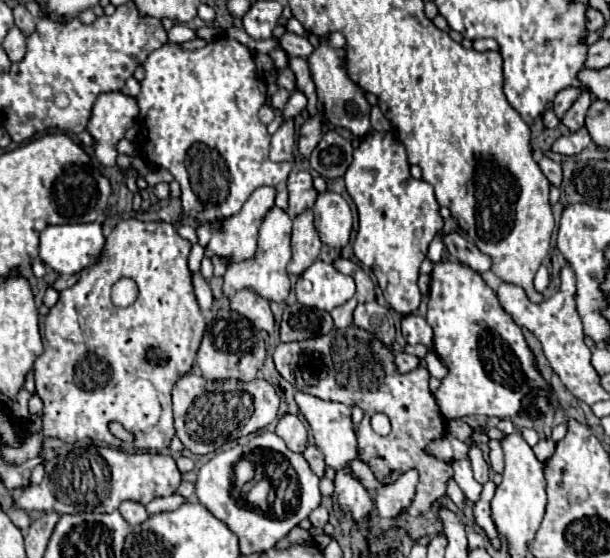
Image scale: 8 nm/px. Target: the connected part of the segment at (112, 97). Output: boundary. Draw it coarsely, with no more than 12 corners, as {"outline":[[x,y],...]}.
{"outline":[[101,94],[87,132],[95,158],[115,166],[117,142],[135,124],[135,98]]}

